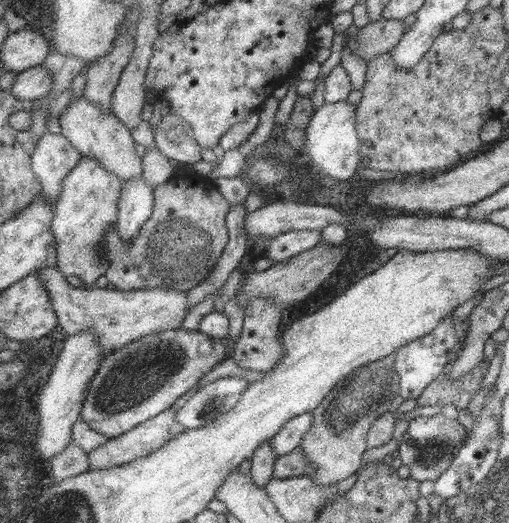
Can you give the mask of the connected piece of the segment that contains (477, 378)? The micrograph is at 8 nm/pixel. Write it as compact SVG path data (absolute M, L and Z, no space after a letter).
M464 342L448 354L446 365L442 368L439 376L436 376L416 398L416 406L442 407L445 404L453 404L457 410L467 408L471 398L481 388L488 363L483 359L479 364L473 366L468 373L450 381L448 376L450 376L451 367L463 347Z

